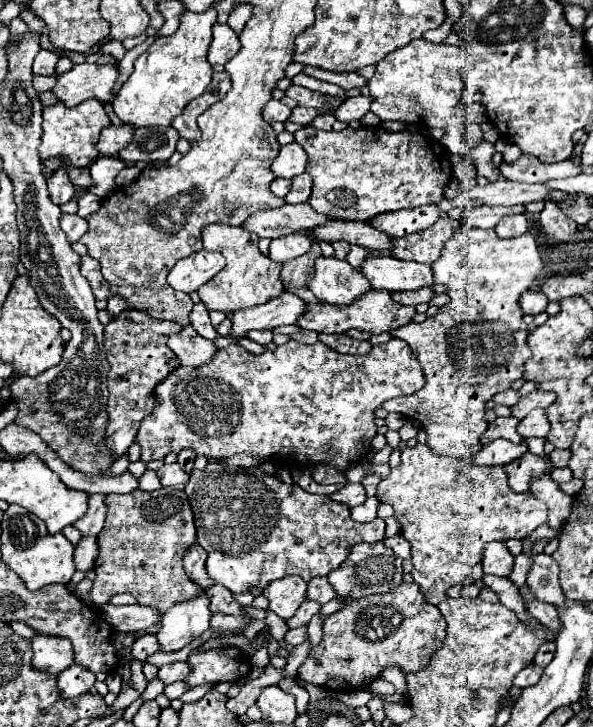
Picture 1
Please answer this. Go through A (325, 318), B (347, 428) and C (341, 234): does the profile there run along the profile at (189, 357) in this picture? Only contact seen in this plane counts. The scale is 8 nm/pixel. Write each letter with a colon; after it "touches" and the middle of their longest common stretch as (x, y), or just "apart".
A: apart
B: touches (203, 365)
C: apart

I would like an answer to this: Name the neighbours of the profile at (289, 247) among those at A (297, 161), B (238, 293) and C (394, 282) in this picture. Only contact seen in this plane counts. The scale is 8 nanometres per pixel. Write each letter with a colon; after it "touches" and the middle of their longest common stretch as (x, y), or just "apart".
A: apart
B: touches (275, 260)
C: apart

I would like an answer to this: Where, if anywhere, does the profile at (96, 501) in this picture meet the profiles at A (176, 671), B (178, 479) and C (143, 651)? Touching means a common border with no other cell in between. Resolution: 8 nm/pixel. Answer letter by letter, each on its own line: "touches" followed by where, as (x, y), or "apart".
A: apart
B: apart
C: apart

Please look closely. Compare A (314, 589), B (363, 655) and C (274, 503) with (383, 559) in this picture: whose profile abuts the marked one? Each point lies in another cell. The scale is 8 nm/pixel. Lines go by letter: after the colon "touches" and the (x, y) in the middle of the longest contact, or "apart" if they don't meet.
A: touches (331, 586)
B: touches (372, 595)
C: touches (349, 553)

